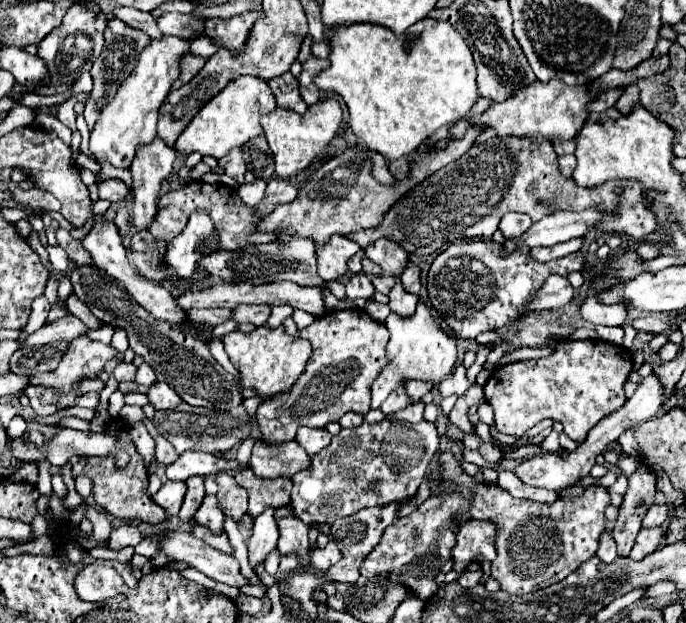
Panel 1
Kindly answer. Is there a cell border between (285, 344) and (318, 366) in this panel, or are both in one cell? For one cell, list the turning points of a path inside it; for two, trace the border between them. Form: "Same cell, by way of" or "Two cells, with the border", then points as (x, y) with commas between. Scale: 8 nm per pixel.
Two cells, with the border (262, 398), (273, 398), (277, 397), (278, 394), (286, 393), (298, 381), (313, 352), (310, 341), (301, 339)

